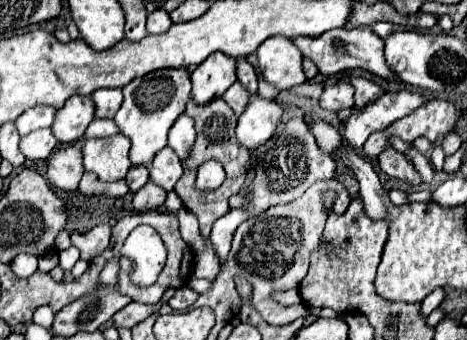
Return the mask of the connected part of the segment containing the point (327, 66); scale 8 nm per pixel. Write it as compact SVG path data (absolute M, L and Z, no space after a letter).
M337 27L337 29L331 29L323 35L319 35L319 37L311 37L311 39L309 37L297 37L293 43L303 53L303 57L311 59L317 65L319 73L323 73L323 75L337 75L337 73L347 71L347 69L365 69L365 71L375 73L383 79L397 81L397 75L385 63L383 39L379 35L375 35L371 27L357 27L357 29Z

